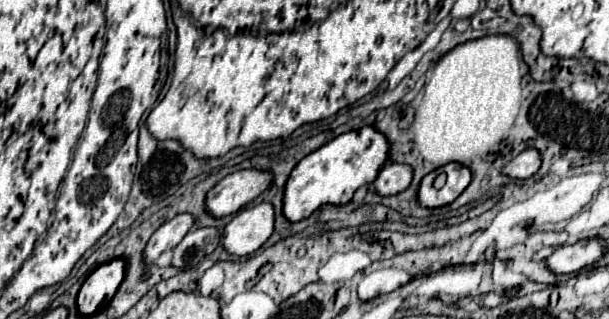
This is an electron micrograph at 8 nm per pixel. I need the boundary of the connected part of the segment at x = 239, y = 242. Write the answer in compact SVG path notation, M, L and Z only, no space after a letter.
M271 203L241 209L221 233L223 249L239 257L255 253L273 233L273 221L275 217Z

